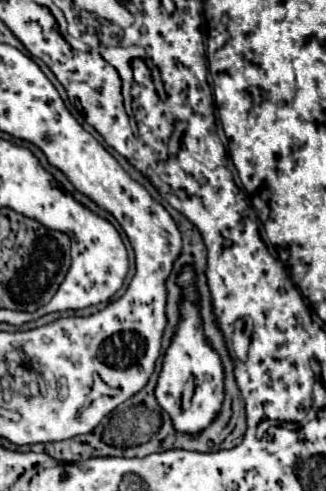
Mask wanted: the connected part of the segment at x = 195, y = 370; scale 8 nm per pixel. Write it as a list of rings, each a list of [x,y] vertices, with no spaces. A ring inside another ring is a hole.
[[[186,267],[178,275],[178,283],[184,289],[184,301],[182,301],[182,317],[176,329],[176,335],[166,351],[162,373],[156,385],[156,399],[162,405],[162,409],[172,419],[173,426],[179,433],[195,435],[200,433],[204,427],[212,423],[212,419],[218,415],[218,409],[222,405],[224,397],[224,385],[222,385],[222,365],[216,351],[208,345],[200,331],[200,317],[198,317],[198,295],[194,289],[194,273],[190,267]],[[194,377],[194,399],[188,409],[182,407],[182,389],[186,379]],[[186,417],[186,418],[185,418]],[[194,421],[194,422],[191,422]]]

